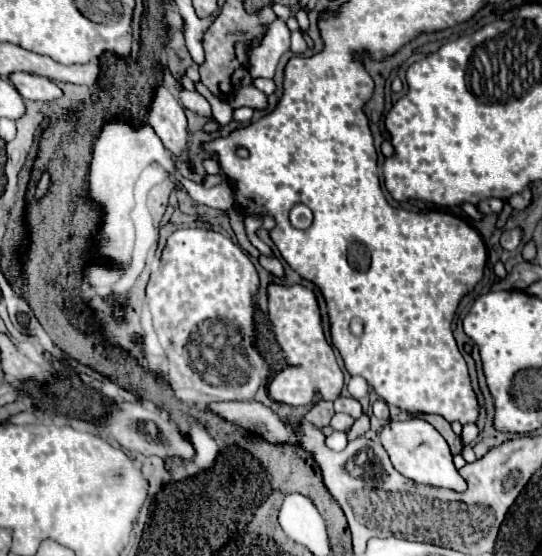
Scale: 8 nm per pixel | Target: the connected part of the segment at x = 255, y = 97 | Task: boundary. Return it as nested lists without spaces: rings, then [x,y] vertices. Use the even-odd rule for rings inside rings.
[[[248,84],[230,96],[230,106],[232,108],[248,106],[252,110],[266,110],[268,108],[268,96],[262,90],[258,90],[254,84]]]

